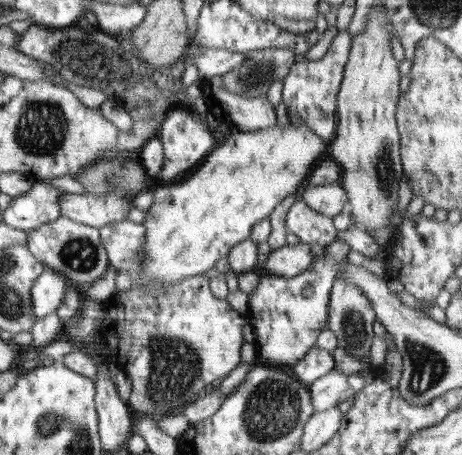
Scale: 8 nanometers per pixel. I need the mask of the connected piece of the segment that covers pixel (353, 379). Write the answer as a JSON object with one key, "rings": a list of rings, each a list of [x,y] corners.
{"rings":[[[330,371],[308,386],[313,410],[320,412],[337,406],[364,388],[365,380],[357,373]]]}

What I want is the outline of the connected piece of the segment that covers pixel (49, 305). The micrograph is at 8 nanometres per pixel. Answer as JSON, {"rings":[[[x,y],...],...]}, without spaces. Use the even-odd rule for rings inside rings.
{"rings":[[[44,270],[33,280],[30,294],[36,320],[56,312],[65,297],[66,278],[53,270]]]}

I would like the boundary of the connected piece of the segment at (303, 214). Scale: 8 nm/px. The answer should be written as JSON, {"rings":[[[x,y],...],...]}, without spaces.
{"rings":[[[298,197],[286,214],[286,227],[290,233],[296,233],[306,245],[328,246],[337,240],[338,231],[333,218],[326,217],[309,208]]]}

